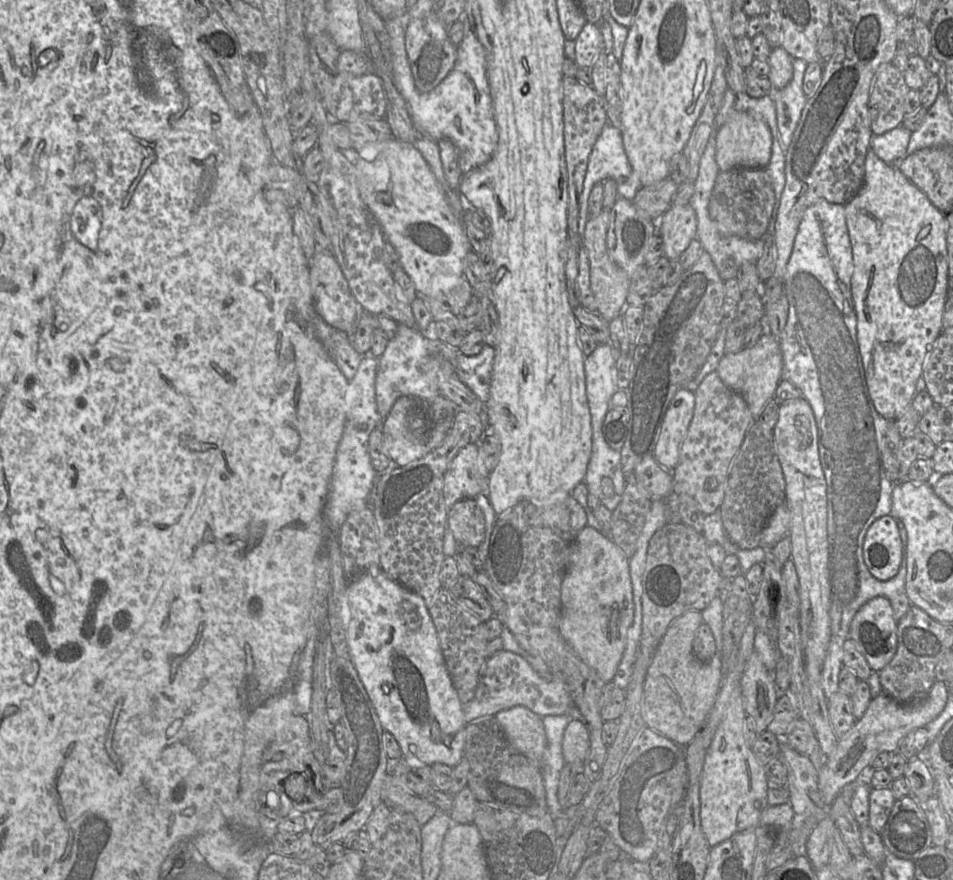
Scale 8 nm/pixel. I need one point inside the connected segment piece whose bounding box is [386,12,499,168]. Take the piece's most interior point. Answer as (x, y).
(460, 108)

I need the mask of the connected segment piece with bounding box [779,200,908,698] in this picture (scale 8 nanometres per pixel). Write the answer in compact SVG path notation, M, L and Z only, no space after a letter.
M819 200L818 202L812 204L810 207L806 209L804 215L801 219L797 235L795 237L793 250L791 253L791 257L787 263L784 280L785 280L785 293L788 301L788 315L787 321L784 327L783 332L779 338L779 343L781 347L781 351L783 354L783 368L782 368L782 379L791 382L794 384L802 393L802 396L808 401L811 409L814 413L816 425L817 425L817 439L818 439L818 450L821 467L823 469L826 484L827 484L827 510L828 510L828 531L831 542L831 580L832 580L832 603L830 610L831 617L831 641L829 645L829 650L827 652L822 672L821 672L821 680L825 682L826 686L826 697L831 697L834 693L838 693L838 677L843 666L843 645L846 640L849 639L849 629L850 624L853 620L853 617L857 613L857 611L869 600L878 597L884 596L889 599L892 595L898 595L900 593L905 593L905 577L906 577L906 554L907 554L907 532L904 527L904 524L901 520L896 519L898 523L898 529L901 537L902 543L902 562L897 575L887 581L880 581L873 577L869 572L864 559L863 559L863 543L865 539L866 532L870 525L877 520L878 518L891 515L892 513L892 492L896 483L894 483L887 475L887 471L885 468L885 454L888 449L885 449L888 444L885 443L886 436L886 427L888 423L888 419L881 416L875 409L874 404L869 395L865 370L863 367L862 357L859 350L858 340L857 340L857 315L855 312L855 306L852 298L851 292L851 277L853 274L853 258L852 258L852 249L850 238L848 234L848 228L846 224L845 218L845 209L844 205L841 204L833 204L827 202L826 200Z

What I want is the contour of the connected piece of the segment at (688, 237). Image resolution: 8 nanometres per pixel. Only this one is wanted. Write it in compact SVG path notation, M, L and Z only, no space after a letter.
M690 204L671 207L662 215L658 235L662 237L664 255L669 260L678 260L696 239L697 216Z

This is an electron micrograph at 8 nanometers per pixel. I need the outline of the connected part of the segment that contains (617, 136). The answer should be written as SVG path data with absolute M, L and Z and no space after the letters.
M608 124L597 139L591 152L585 180L583 183L583 191L579 196L579 234L584 235L586 224L589 220L588 199L592 189L598 183L605 179L613 179L617 183L617 192L619 198L633 200L638 191L643 187L639 178L634 173L628 157L626 155L621 131Z

